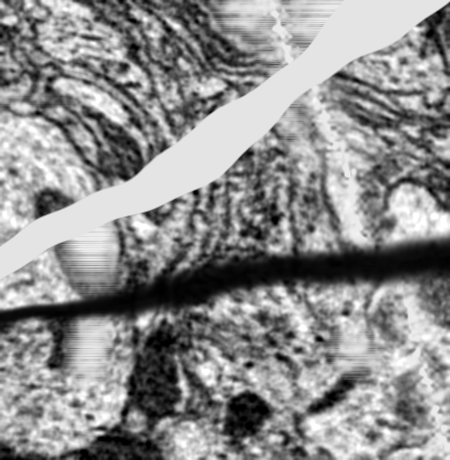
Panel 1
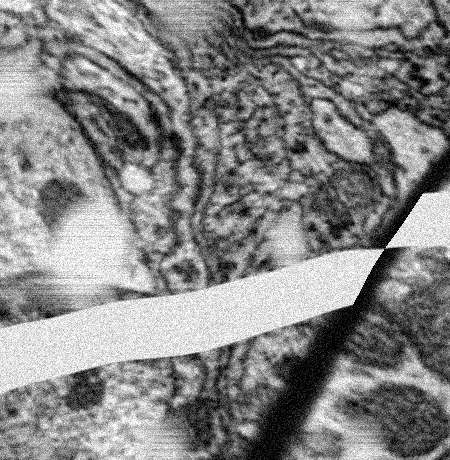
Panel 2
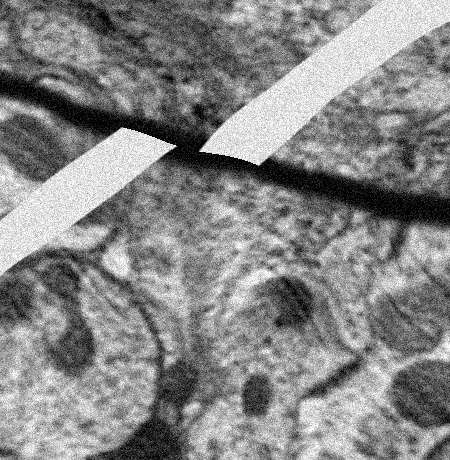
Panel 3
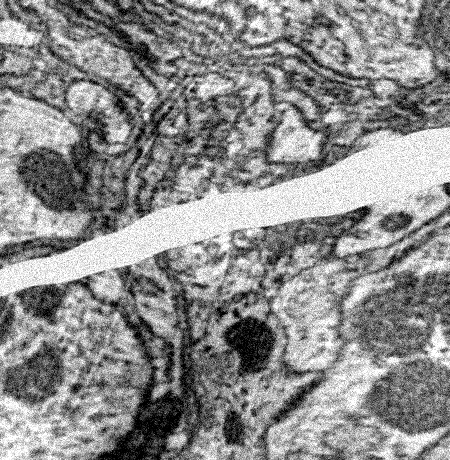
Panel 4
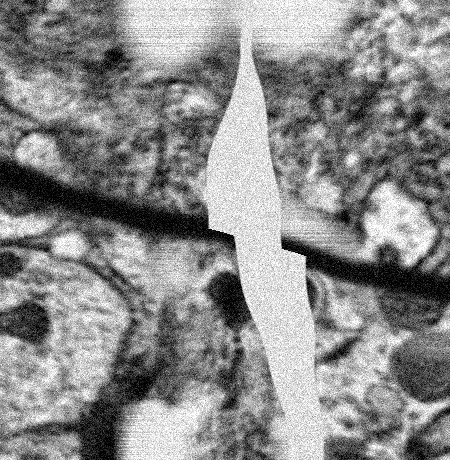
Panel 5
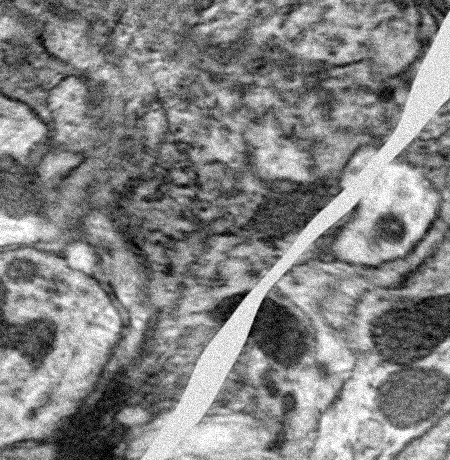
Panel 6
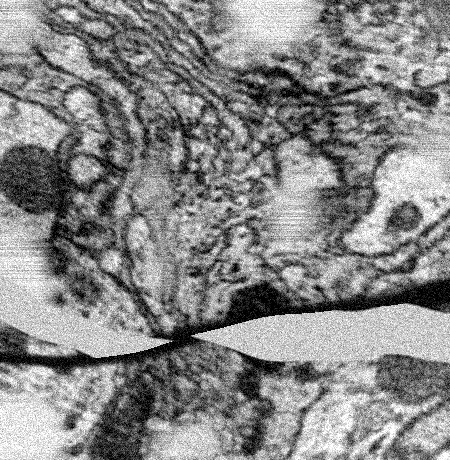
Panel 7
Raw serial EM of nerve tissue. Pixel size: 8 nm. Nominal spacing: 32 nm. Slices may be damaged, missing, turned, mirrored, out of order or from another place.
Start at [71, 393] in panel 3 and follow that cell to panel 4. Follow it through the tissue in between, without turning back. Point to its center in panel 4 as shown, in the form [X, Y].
[23, 395]

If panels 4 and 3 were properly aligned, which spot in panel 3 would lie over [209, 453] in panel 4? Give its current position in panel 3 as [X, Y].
[225, 422]

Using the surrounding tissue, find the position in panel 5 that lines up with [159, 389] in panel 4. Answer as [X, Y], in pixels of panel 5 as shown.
[137, 346]

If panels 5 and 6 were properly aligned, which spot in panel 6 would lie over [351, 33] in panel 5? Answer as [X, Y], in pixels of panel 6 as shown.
[290, 15]

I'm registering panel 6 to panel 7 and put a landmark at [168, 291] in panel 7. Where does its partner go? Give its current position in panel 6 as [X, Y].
[138, 284]

